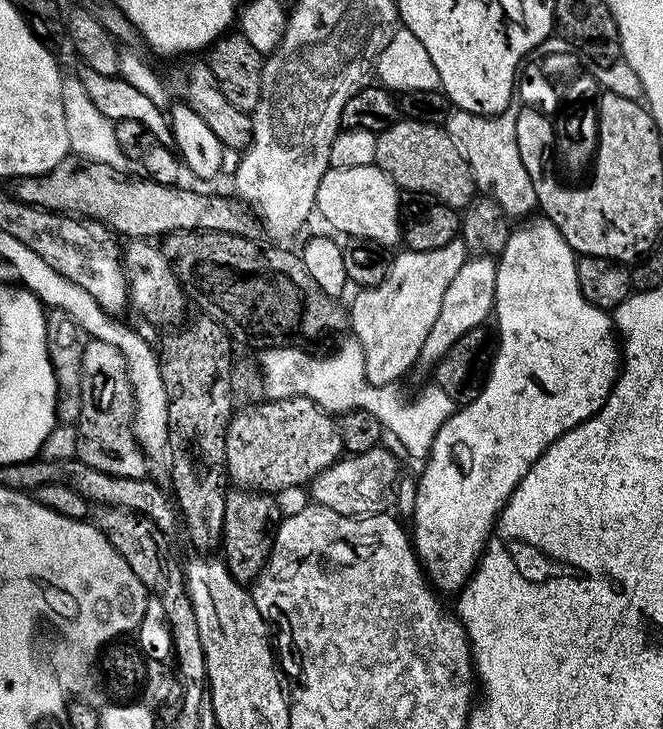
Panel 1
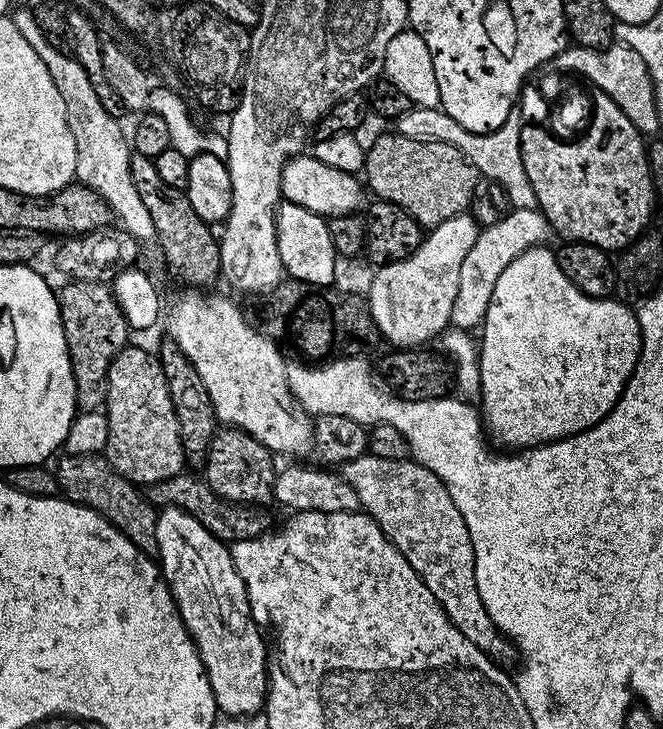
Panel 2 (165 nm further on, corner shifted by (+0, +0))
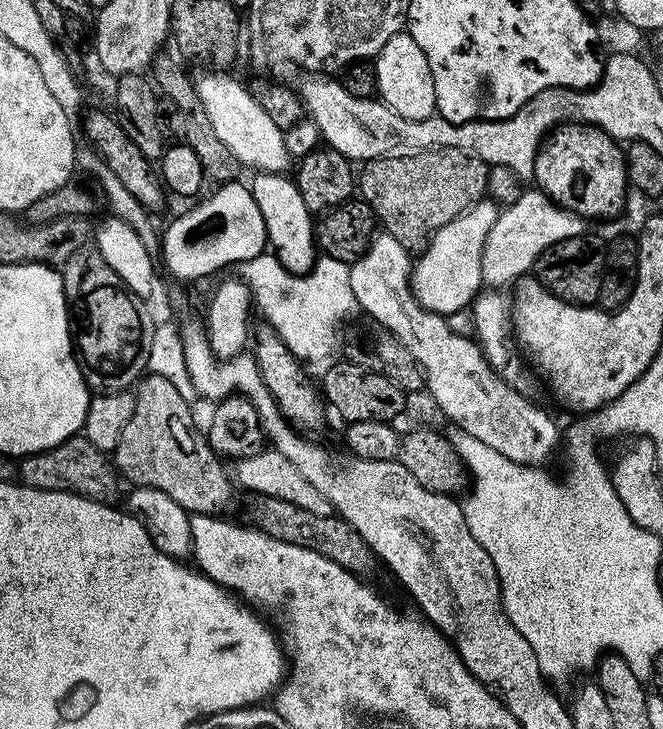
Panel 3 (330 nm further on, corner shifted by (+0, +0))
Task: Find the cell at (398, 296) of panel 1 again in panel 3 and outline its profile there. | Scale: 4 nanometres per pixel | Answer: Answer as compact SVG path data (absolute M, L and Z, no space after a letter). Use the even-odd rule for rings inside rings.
M485 198L479 200L474 206L470 206L458 218L446 222L446 226L442 226L437 232L432 233L427 248L415 257L412 266L412 292L416 295L422 307L447 318L471 305L484 284L482 278L482 250L486 246L486 234L490 230L490 226L494 226L497 215L497 205Z

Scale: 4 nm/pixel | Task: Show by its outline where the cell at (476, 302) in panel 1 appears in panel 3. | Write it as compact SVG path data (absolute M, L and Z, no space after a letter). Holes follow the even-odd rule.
M525 190L518 202L507 205L497 215L494 226L486 234L486 246L482 250L482 278L489 289L500 290L535 269L536 259L550 246L566 238L585 235L585 217L575 216L558 207L552 199L539 190Z

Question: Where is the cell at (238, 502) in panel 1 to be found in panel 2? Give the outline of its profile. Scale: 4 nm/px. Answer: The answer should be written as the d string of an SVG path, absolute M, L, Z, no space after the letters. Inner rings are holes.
M224 426L217 429L215 435L212 436L207 458L202 465L202 476L207 480L210 490L214 490L214 494L218 494L223 500L229 500L235 504L264 506L269 503L267 500L273 499L272 483L275 482L278 471L278 464L275 464L274 460L274 454L252 435L246 434L240 428Z

